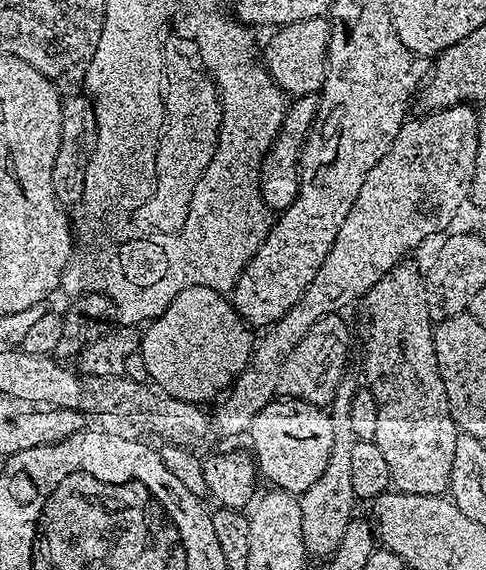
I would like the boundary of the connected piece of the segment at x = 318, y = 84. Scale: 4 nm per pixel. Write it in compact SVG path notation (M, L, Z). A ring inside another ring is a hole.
M325 18L307 20L299 24L282 26L272 31L273 39L269 47L263 50L263 65L268 70L273 82L276 83L286 95L294 99L317 96L324 91L327 79L330 77L329 66L329 26Z

